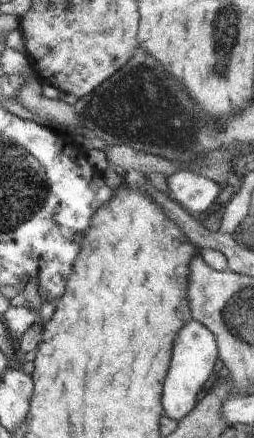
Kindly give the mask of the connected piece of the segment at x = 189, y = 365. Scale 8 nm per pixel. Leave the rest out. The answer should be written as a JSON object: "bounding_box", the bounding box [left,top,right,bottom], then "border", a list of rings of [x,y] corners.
{"bounding_box":[162,317,218,422],"border":[[[192,317],[176,334],[171,354],[170,367],[164,380],[162,405],[164,414],[179,422],[195,408],[201,389],[213,376],[218,346],[213,333]]]}

